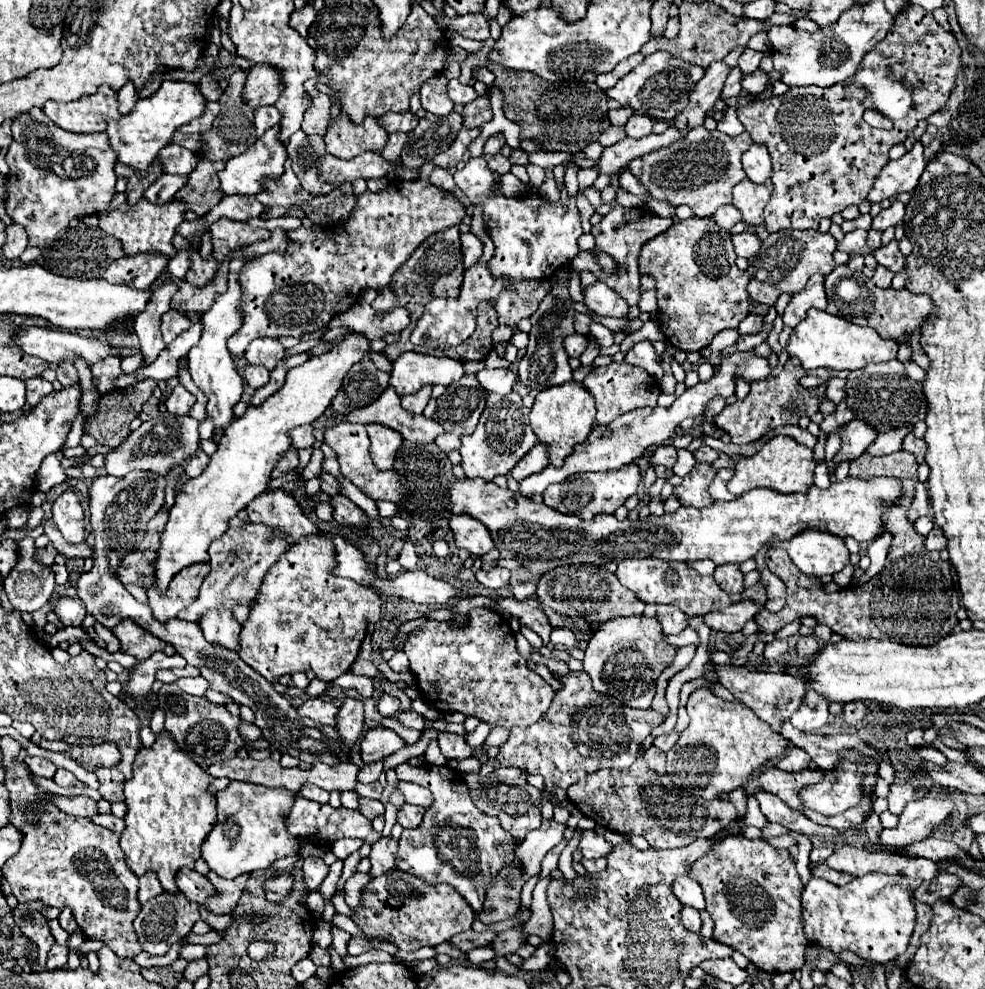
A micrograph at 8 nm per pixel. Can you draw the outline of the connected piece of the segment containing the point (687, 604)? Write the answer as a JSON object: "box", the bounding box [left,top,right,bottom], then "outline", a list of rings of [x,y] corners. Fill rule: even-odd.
{"box":[615,557,767,615],"outline":[[[653,557],[625,559],[625,561],[619,563],[615,575],[641,601],[647,601],[647,603],[671,603],[671,605],[677,605],[687,615],[705,615],[709,611],[727,607],[729,603],[737,603],[741,599],[753,599],[753,603],[763,607],[765,605],[765,597],[767,597],[765,595],[765,587],[761,587],[761,583],[755,583],[753,587],[747,587],[741,595],[725,595],[725,591],[721,591],[721,587],[717,587],[713,577],[703,577],[695,569],[691,569],[687,563],[681,563],[681,561],[667,563],[667,561],[653,559]]]}

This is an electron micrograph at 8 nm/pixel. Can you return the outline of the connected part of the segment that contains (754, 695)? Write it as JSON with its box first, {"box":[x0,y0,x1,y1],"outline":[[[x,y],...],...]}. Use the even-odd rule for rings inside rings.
{"box":[715,665,805,731],"outline":[[[715,665],[719,681],[725,689],[729,689],[735,699],[739,699],[743,705],[753,709],[759,719],[769,723],[775,731],[779,731],[781,723],[791,717],[793,711],[803,703],[805,697],[805,681],[799,675],[789,673],[765,673],[765,671],[753,671],[747,667],[735,667],[735,665]]]}

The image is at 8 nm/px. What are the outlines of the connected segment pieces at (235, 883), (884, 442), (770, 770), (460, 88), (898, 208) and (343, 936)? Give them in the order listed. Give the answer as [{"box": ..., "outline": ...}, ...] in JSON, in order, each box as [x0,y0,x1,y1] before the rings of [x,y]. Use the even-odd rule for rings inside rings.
[{"box":[203,871,249,915],"outline":[[[209,871],[207,879],[213,883],[217,893],[215,893],[213,901],[205,901],[203,903],[207,907],[207,911],[213,913],[213,915],[225,915],[225,913],[233,911],[233,907],[237,907],[237,899],[241,897],[241,891],[245,889],[247,877],[249,875],[243,875],[243,877],[237,877],[233,881],[227,881],[227,879],[221,879],[217,873]]]},{"box":[865,427,913,455],"outline":[[[899,427],[893,431],[881,433],[875,439],[873,447],[869,447],[865,453],[869,453],[869,455],[891,455],[895,451],[901,451],[901,443],[909,431],[913,431],[913,427]]]},{"box":[757,767,821,811],"outline":[[[767,767],[763,773],[757,775],[757,783],[763,791],[777,795],[783,803],[787,803],[789,807],[799,809],[799,811],[805,809],[797,797],[799,789],[813,785],[819,779],[821,779],[821,769],[817,769],[817,767],[809,767],[799,773],[787,773],[777,767]]]},{"box":[449,79,477,105],"outline":[[[451,79],[449,81],[449,97],[453,103],[461,103],[461,105],[467,105],[469,101],[477,99],[477,91],[473,85],[463,85],[459,83],[459,79]]]},{"box":[873,201,905,231],"outline":[[[891,201],[889,209],[881,209],[877,217],[873,217],[873,229],[881,229],[885,231],[887,227],[895,227],[903,223],[903,215],[905,215],[905,205],[901,201]]]},{"box":[333,927,351,957],"outline":[[[333,927],[333,947],[335,947],[335,951],[337,951],[341,957],[347,955],[347,943],[349,943],[349,939],[351,939],[349,933],[345,933],[345,931],[339,929],[339,927]]]}]

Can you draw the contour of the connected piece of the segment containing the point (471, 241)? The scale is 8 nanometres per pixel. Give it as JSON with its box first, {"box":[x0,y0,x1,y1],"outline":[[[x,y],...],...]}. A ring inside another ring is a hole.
{"box":[461,233,483,269],"outline":[[[461,233],[461,245],[463,245],[461,249],[463,249],[463,259],[465,259],[465,269],[467,269],[479,261],[483,253],[483,243],[473,233]]]}

